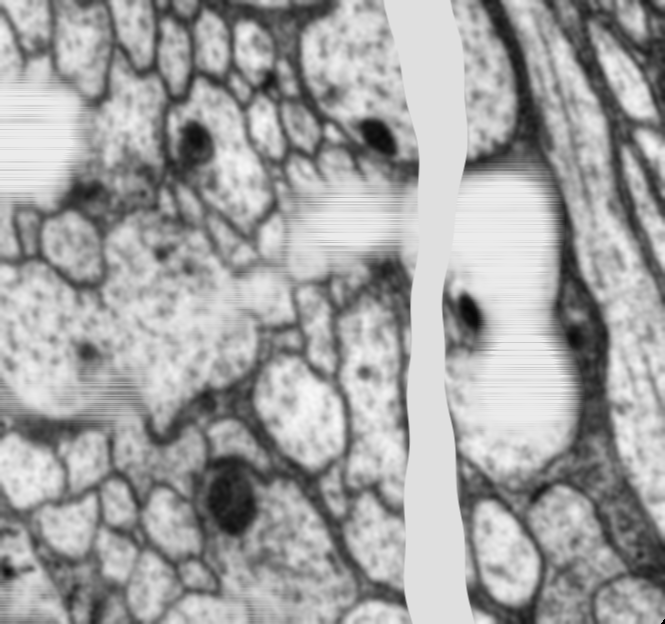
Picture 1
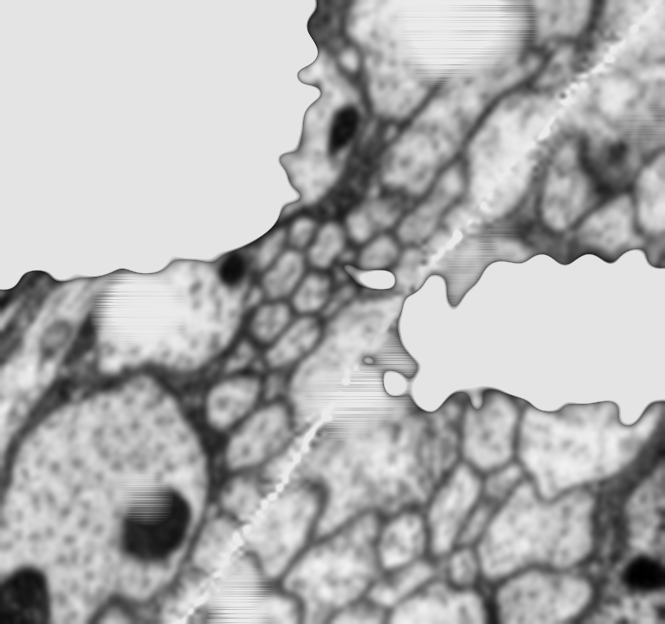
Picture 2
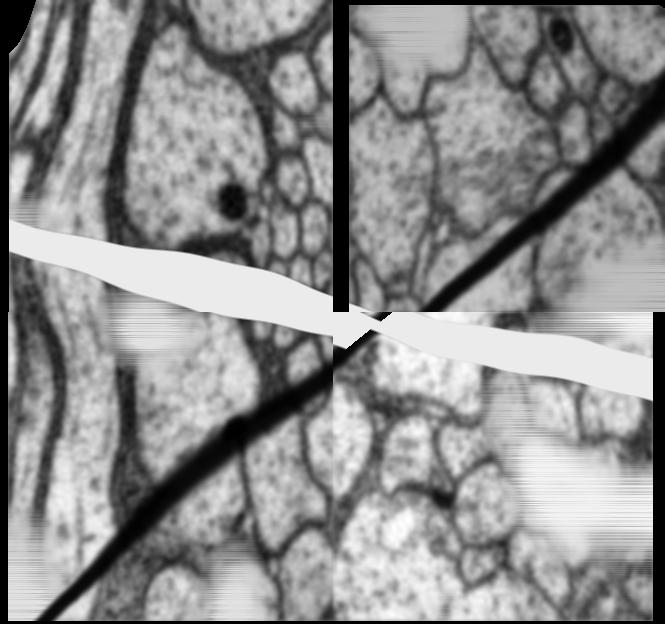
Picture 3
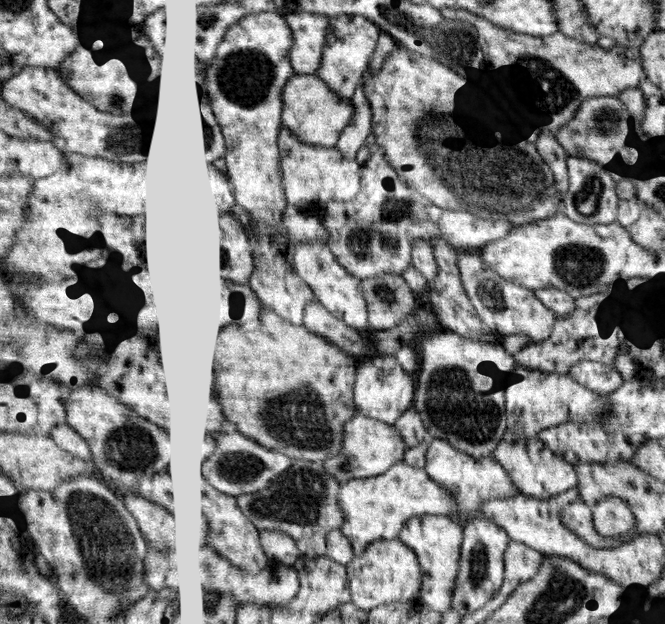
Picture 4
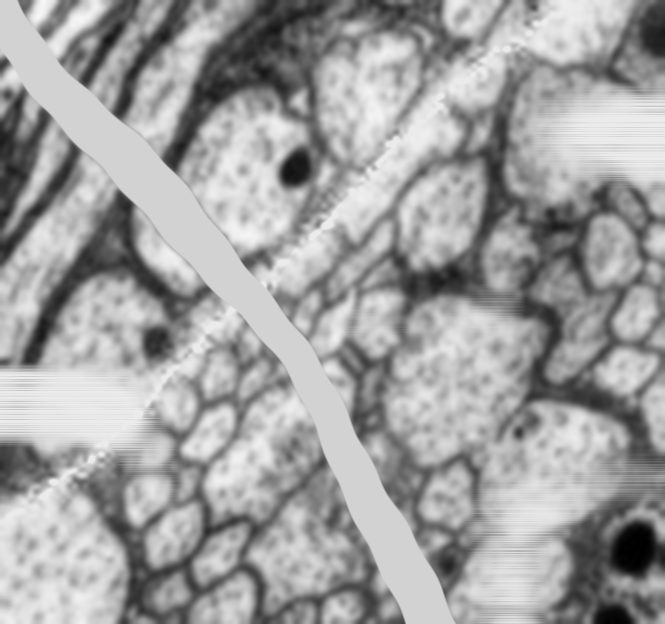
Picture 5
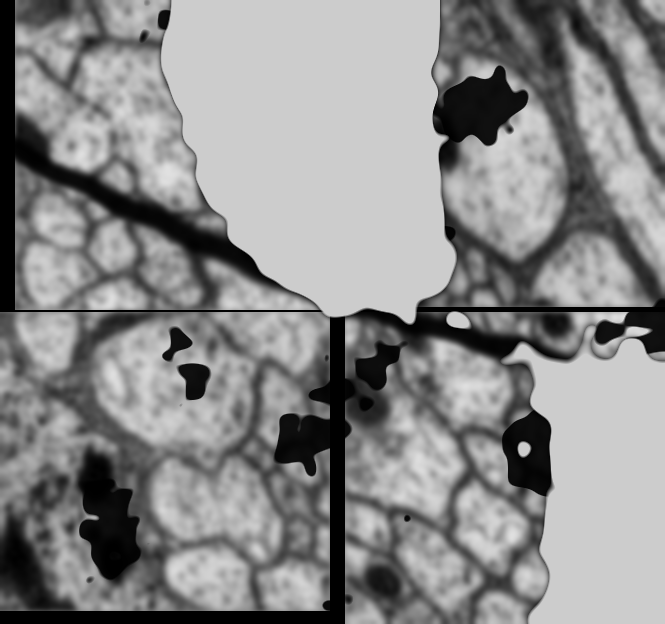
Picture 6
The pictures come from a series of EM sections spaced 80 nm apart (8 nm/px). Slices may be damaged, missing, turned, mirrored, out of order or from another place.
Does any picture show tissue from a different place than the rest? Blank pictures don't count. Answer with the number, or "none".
4

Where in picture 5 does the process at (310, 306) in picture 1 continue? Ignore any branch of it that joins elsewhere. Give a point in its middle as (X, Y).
(381, 240)

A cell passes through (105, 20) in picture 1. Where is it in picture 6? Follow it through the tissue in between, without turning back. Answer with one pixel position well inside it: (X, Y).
(438, 570)

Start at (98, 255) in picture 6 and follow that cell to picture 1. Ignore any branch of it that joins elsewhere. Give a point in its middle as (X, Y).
(120, 505)

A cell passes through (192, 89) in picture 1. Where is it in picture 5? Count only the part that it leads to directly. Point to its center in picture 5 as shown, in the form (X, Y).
(281, 440)

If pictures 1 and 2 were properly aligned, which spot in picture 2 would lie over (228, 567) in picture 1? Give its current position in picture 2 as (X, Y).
(664, 121)

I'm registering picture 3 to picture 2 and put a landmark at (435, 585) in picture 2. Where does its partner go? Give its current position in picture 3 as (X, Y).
(595, 51)

